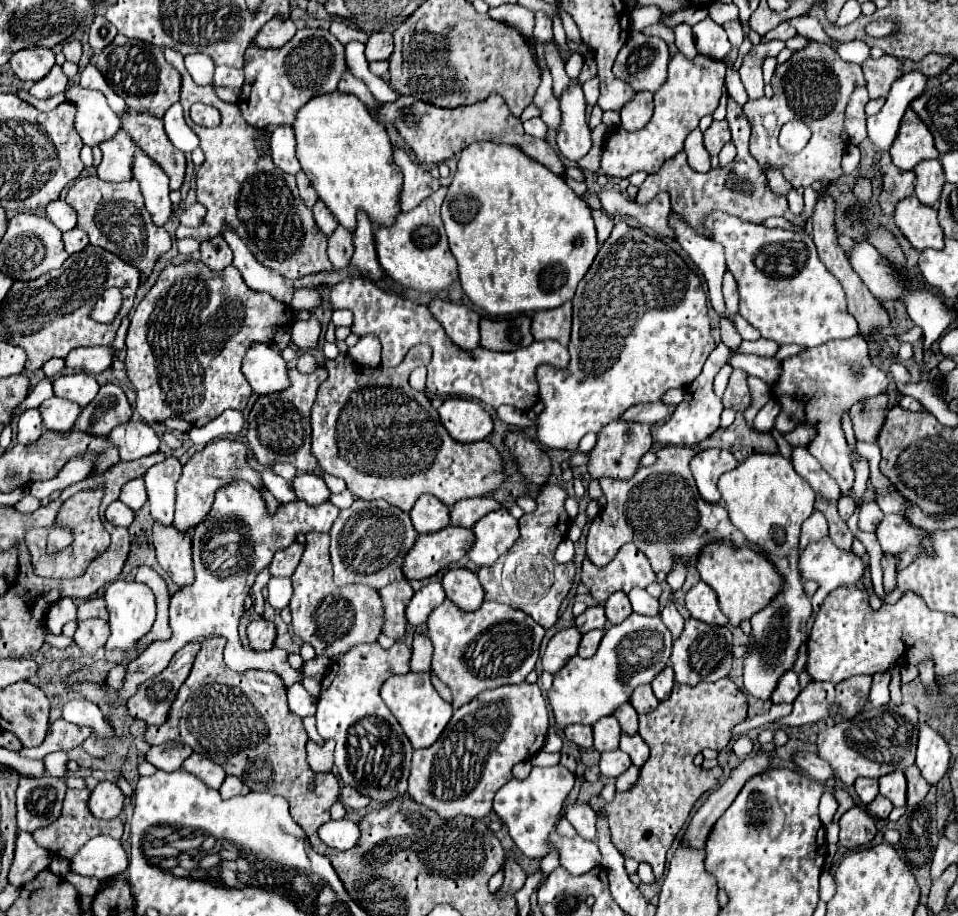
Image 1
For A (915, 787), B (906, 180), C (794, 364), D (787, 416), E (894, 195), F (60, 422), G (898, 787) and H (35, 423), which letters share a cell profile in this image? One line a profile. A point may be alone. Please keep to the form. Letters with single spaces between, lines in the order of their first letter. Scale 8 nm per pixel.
A
B E
C D
F
G
H

